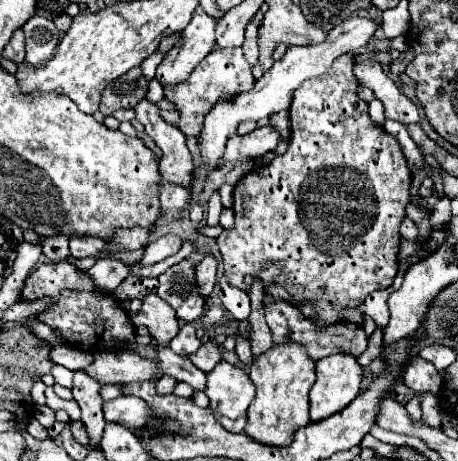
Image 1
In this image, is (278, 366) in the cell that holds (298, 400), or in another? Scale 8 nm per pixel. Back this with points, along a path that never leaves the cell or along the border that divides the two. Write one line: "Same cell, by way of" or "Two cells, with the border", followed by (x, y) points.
Same cell, by way of (289, 401)

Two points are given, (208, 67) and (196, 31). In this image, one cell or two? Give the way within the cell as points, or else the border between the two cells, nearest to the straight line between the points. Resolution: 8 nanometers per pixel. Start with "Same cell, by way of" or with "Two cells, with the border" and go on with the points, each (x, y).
Two cells, with the border (164, 87), (176, 86), (184, 82), (199, 65), (199, 62), (206, 58), (207, 54), (210, 54), (216, 47)

